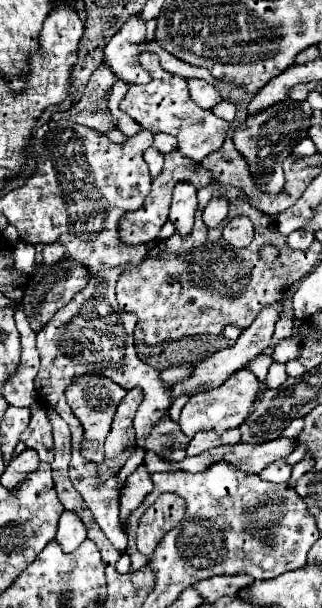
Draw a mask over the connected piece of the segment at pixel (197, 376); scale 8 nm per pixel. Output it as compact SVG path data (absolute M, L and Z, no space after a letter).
M281 302L263 308L263 312L259 312L259 316L255 318L255 322L253 322L247 330L241 332L241 336L237 338L237 342L235 342L231 348L219 350L219 352L211 354L209 358L197 362L197 364L193 366L191 374L189 374L185 380L171 384L171 388L169 388L171 400L175 400L175 398L179 398L179 396L183 396L183 394L199 394L199 392L205 392L205 390L211 390L211 388L221 386L233 372L241 370L253 356L257 356L257 354L261 354L263 350L267 350L267 348L271 346L271 334L273 334L275 322L277 322L277 318L281 316L281 312L283 312Z

